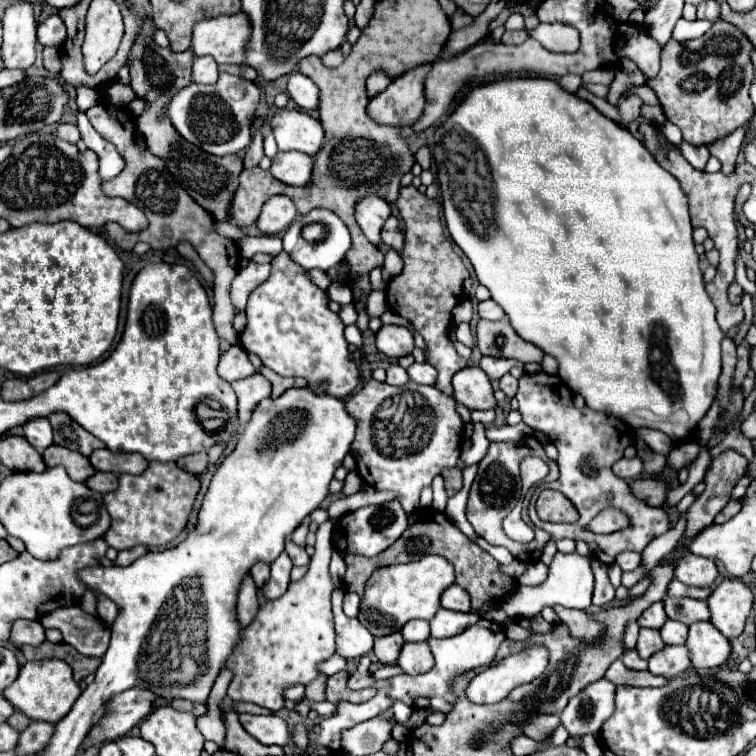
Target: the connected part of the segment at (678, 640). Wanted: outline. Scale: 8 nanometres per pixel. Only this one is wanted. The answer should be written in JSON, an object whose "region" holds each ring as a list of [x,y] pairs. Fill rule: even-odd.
{"region":[[[667,620],[659,632],[665,644],[685,644],[687,640],[687,626],[675,620]]]}

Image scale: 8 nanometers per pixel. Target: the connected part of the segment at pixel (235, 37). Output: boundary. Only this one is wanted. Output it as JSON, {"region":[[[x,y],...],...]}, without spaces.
{"region":[[[243,12],[201,20],[193,30],[191,50],[195,56],[209,54],[219,64],[245,64],[249,32],[249,16]]]}

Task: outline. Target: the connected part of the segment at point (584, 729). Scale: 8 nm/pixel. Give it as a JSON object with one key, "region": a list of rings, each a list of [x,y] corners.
{"region":[[[597,680],[573,696],[561,712],[561,724],[575,736],[599,734],[601,724],[615,708],[615,686],[609,680]]]}

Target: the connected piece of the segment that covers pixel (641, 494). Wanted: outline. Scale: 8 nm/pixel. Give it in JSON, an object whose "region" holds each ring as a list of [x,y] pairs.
{"region":[[[655,478],[633,480],[631,492],[635,498],[645,500],[649,506],[663,506],[663,502],[665,502],[665,482],[655,480]]]}

